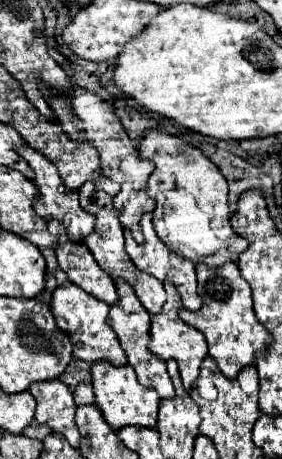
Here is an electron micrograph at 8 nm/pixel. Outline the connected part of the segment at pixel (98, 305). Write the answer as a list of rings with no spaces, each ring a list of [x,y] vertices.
[[[63,283],[53,291],[51,311],[55,315],[57,327],[69,335],[75,357],[89,361],[89,363],[95,363],[99,359],[105,359],[113,365],[125,365],[127,363],[127,355],[121,349],[115,331],[107,325],[107,311],[109,311],[107,303],[95,299],[93,295],[89,295],[87,291],[83,291],[75,283]]]

